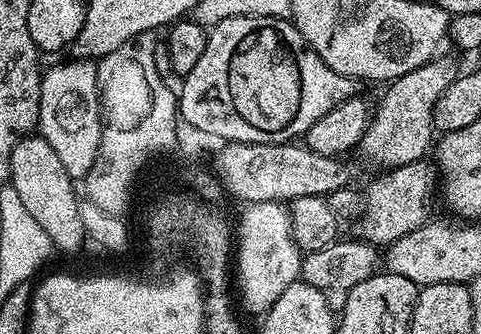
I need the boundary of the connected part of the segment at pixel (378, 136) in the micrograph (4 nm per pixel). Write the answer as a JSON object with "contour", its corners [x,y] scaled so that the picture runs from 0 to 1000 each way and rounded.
{"contour":[[[904,168],[873,204],[809,249],[802,284],[775,320],[769,368],[753,416],[744,422],[742,458],[753,458],[790,503],[838,497],[850,485],[879,482],[896,458],[906,413],[900,371],[900,317],[917,278],[946,246],[956,207],[936,174]]]}

